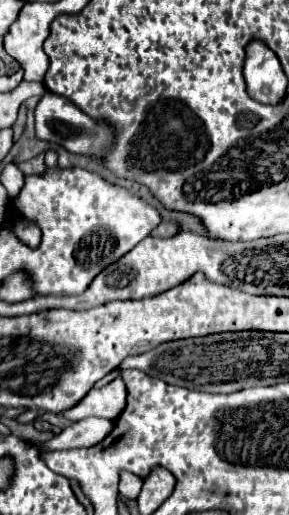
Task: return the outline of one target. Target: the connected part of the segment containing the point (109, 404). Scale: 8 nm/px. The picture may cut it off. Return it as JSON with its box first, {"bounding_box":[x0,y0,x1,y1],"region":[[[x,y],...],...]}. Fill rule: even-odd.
{"bounding_box":[63,377,126,422],"region":[[[118,377],[102,389],[88,391],[88,395],[80,403],[76,403],[76,407],[64,411],[63,416],[72,422],[92,415],[114,421],[124,411],[124,407],[126,407],[126,387]]]}

